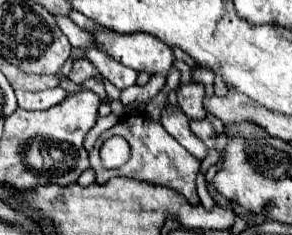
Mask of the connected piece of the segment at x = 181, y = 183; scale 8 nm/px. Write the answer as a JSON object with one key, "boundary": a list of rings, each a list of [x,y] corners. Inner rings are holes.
{"boundary":[[[126,115],[114,127],[104,131],[96,139],[96,143],[90,151],[90,167],[94,167],[98,183],[106,183],[112,177],[128,177],[128,179],[138,179],[138,181],[146,181],[146,183],[152,183],[152,185],[162,185],[162,187],[174,189],[174,191],[182,193],[190,203],[198,203],[196,175],[198,175],[198,169],[200,169],[200,161],[194,159],[172,135],[166,135],[166,129],[158,121],[152,121],[146,115]],[[114,135],[120,135],[128,141],[130,159],[118,169],[106,169],[100,161],[100,147],[106,139],[110,139]]]}

